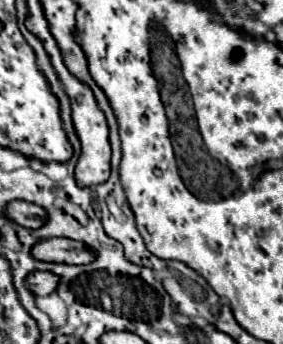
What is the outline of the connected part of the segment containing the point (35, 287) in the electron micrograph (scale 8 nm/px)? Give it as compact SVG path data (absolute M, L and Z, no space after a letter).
M35 270L35 272L31 272L25 278L25 282L27 282L27 288L35 296L47 296L47 294L51 294L55 290L55 284L59 280L55 280L55 276L51 276L51 272L39 272L39 270Z

